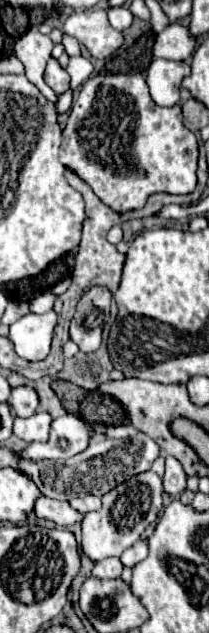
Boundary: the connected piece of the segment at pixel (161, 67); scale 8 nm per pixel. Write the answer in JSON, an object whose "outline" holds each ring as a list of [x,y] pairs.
{"outline":[[[153,58],[147,68],[147,84],[155,104],[175,106],[179,102],[181,80],[191,74],[187,62],[171,62],[165,58]]]}

